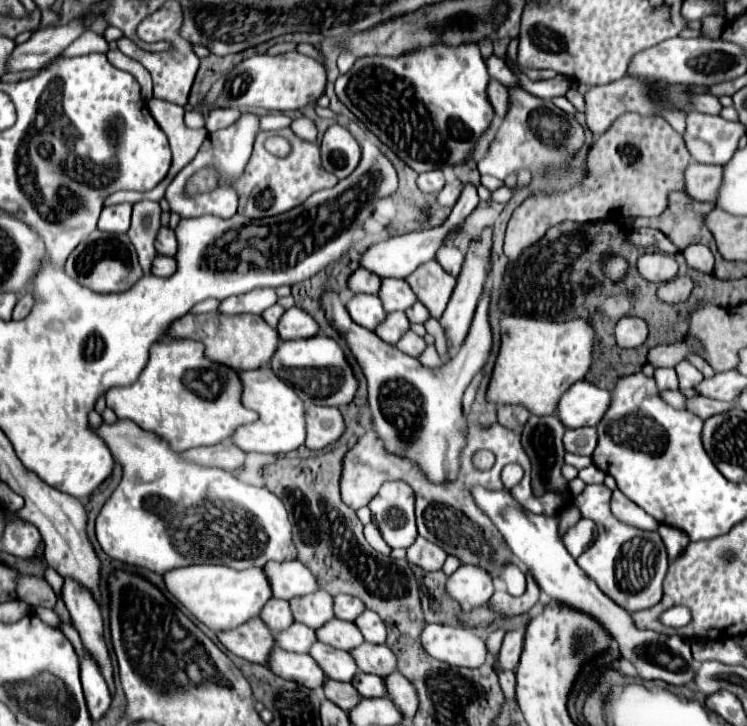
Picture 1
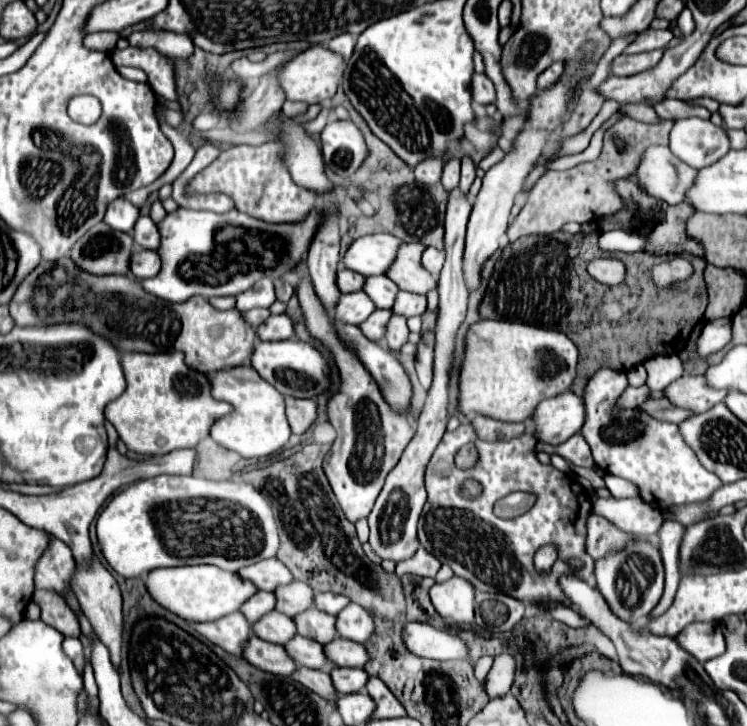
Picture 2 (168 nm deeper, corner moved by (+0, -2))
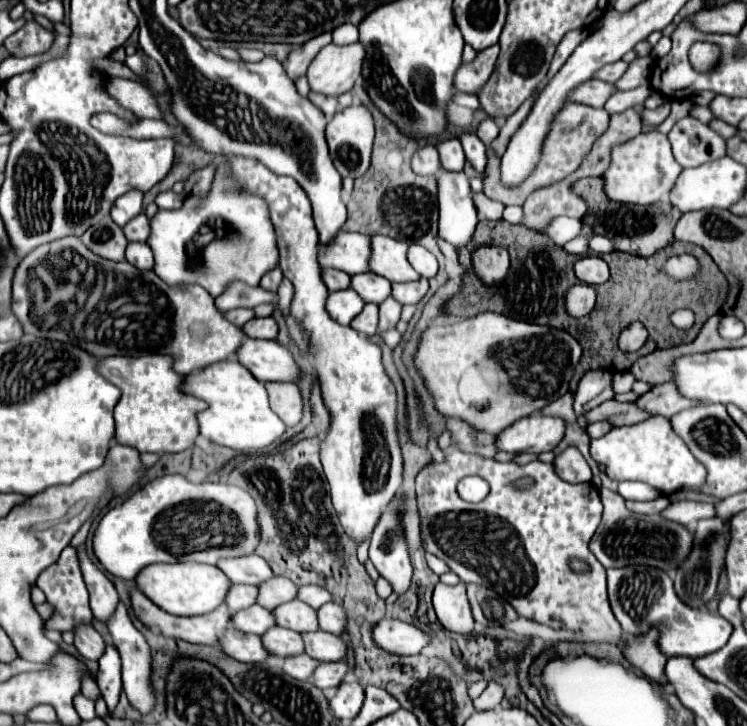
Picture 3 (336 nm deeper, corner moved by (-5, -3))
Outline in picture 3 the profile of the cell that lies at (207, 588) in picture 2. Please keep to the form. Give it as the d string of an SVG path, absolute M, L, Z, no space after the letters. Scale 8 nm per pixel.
M152 564L136 576L136 586L160 608L176 616L198 616L212 612L224 602L230 580L210 564Z

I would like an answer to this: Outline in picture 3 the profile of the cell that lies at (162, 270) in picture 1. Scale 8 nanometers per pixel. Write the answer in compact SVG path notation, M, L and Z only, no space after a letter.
M130 242L126 248L126 260L136 266L138 270L152 270L154 268L154 256L148 244Z

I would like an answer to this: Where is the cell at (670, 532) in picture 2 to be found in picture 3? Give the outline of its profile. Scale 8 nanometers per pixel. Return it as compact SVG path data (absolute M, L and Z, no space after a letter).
M648 630L646 636L638 636L624 648L626 658L640 668L650 680L668 688L668 680L664 680L664 660L666 656L658 650L658 630Z

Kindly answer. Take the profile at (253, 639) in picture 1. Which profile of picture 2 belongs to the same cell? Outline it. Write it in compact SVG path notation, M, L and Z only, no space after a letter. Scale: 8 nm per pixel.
M231 613L213 623L195 623L195 629L231 655L243 655L247 639L253 637L251 623L243 613Z

